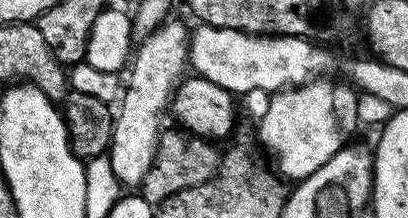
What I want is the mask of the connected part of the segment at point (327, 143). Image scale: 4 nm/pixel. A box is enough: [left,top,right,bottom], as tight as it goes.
[260,79,359,182]

